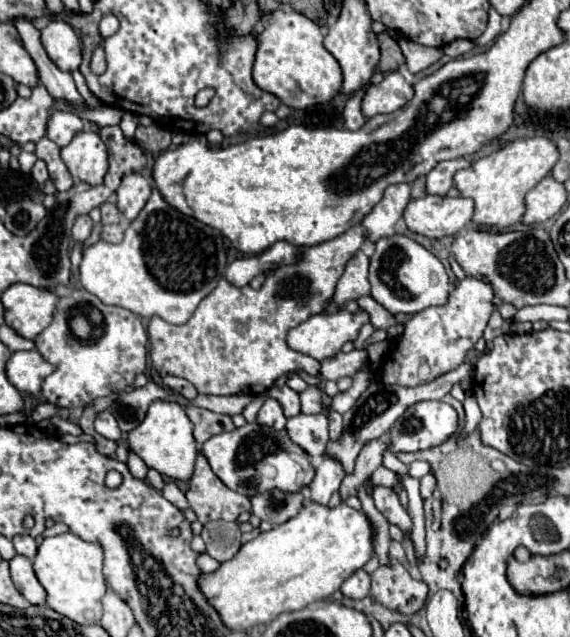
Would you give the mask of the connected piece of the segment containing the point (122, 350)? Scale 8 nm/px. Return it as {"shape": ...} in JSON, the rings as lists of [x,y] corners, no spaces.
{"shape":[[[74,289],[70,295],[62,297],[56,305],[56,315],[52,323],[34,339],[36,349],[42,353],[46,361],[50,361],[56,371],[46,377],[42,395],[58,405],[58,407],[84,407],[88,401],[110,395],[116,389],[124,389],[134,383],[134,377],[146,369],[146,343],[148,335],[132,311],[118,305],[104,305],[98,297],[88,293],[86,289]]]}

